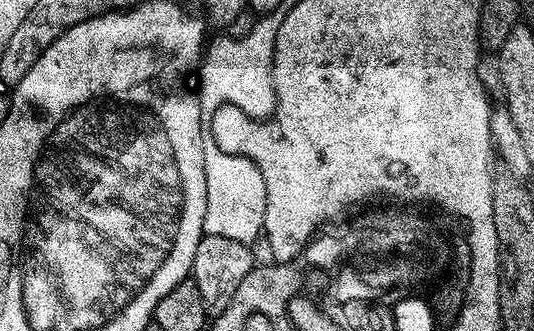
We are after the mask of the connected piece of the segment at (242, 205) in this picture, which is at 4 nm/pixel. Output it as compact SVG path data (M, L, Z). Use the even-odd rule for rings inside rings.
M216 148L210 151L210 171L206 175L206 212L204 213L203 232L216 237L226 237L228 241L236 241L247 245L253 244L253 239L263 234L264 213L266 203L258 203L258 179L261 175L250 175L252 160L244 155L229 155L224 153L226 159L218 159L222 151Z

